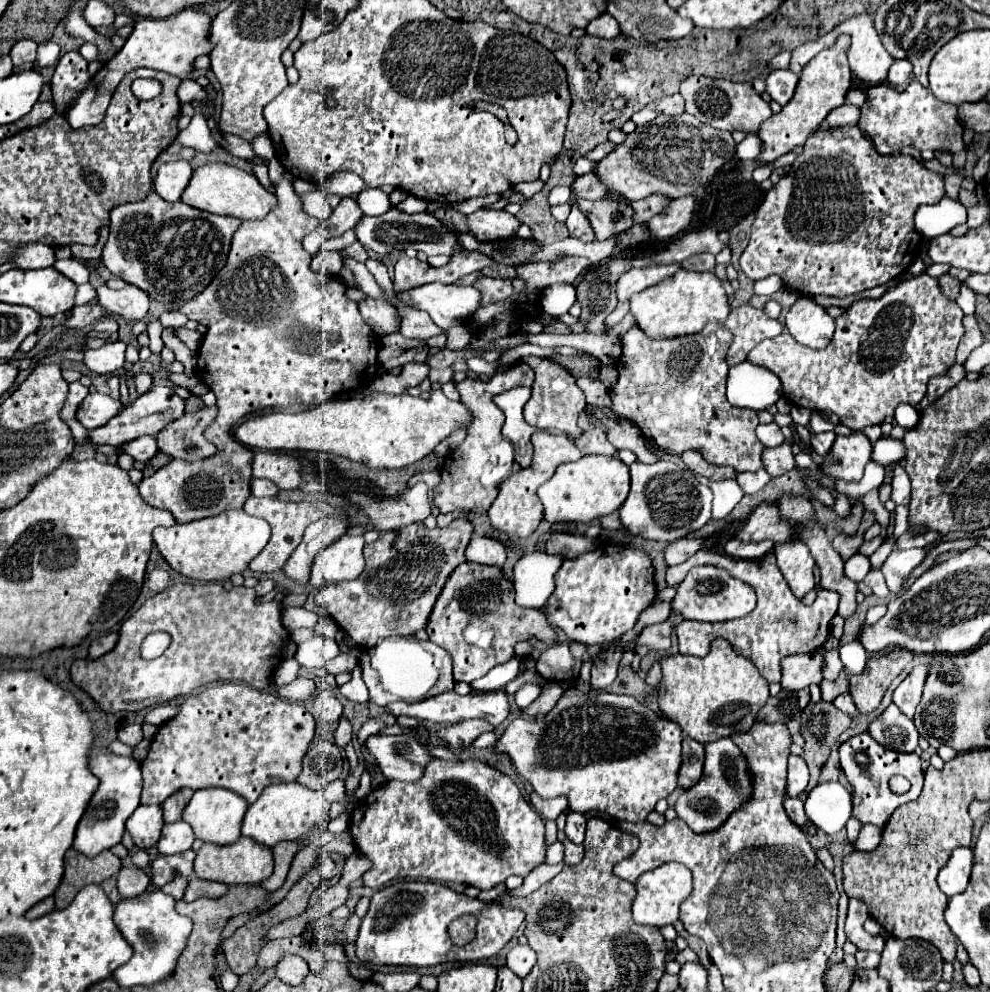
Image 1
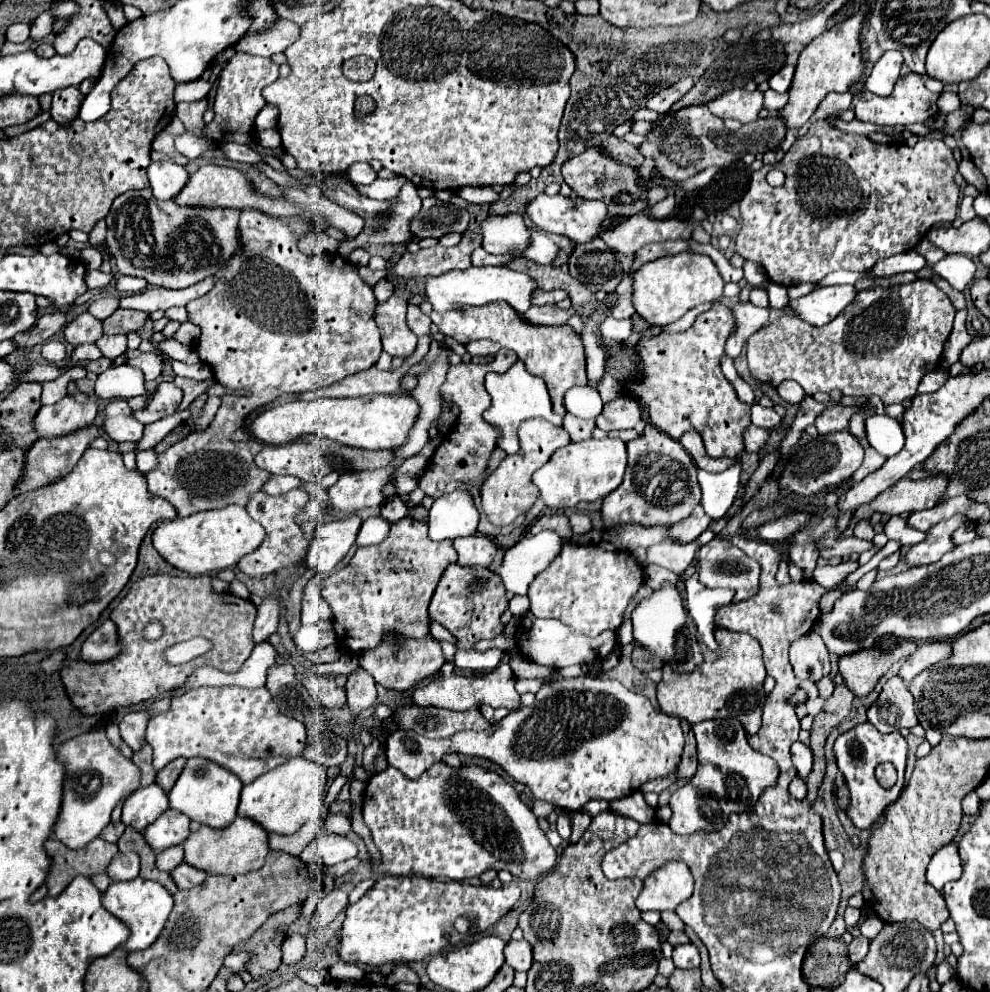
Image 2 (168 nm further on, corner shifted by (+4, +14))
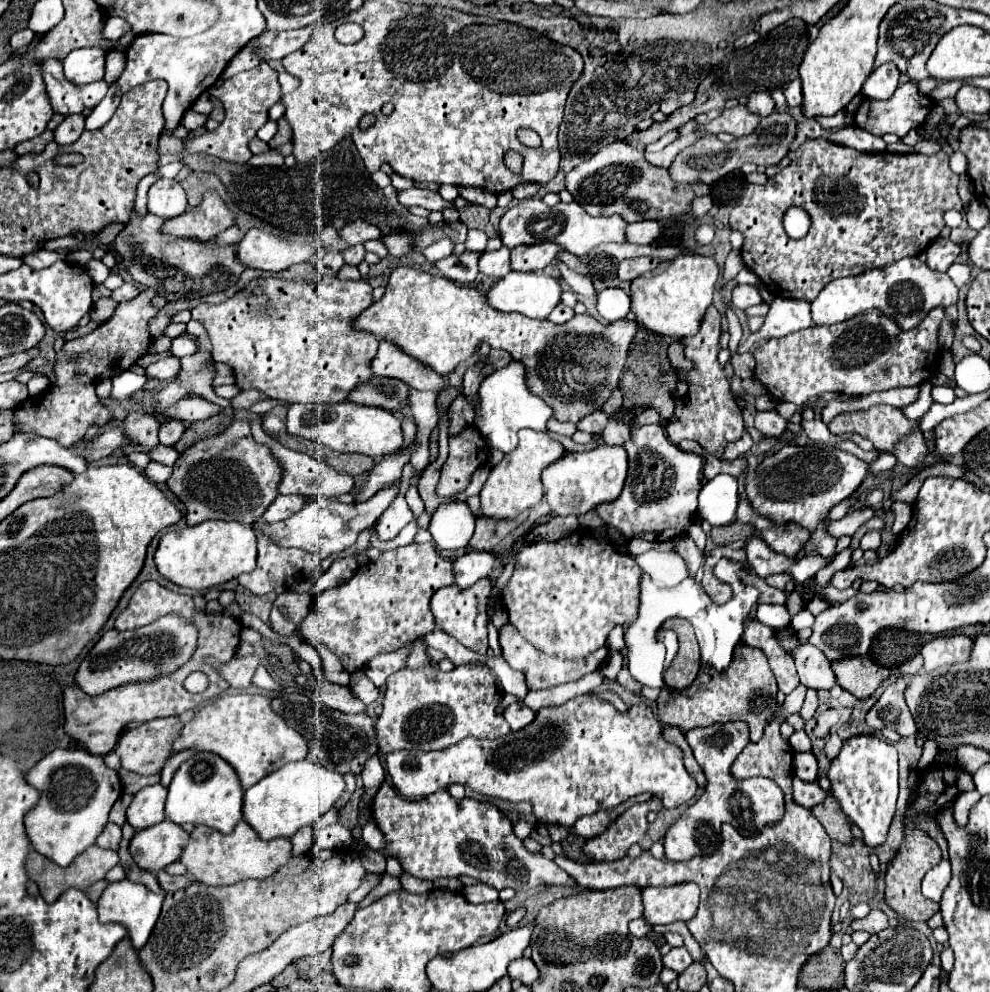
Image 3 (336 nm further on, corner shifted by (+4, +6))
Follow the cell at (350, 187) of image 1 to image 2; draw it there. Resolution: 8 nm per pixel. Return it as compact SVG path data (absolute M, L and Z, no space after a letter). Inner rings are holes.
M355 163L345 171L345 177L355 185L369 185L377 179L377 173L371 169L369 163Z

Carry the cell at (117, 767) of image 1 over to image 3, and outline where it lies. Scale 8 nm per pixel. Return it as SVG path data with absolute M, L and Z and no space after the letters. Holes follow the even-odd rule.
M55 749L47 753L35 767L27 773L27 783L39 791L39 801L33 809L25 815L25 829L29 835L29 841L37 853L43 857L55 861L61 867L67 867L79 853L83 853L87 847L95 843L99 833L103 831L103 825L107 823L109 811L113 803L121 795L121 781L117 771L109 769L103 763L103 757L91 755L85 749Z

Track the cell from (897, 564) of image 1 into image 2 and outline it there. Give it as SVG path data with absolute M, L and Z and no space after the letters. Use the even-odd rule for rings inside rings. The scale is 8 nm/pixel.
M837 531L819 543L821 557L825 557L825 559L843 559L843 557L849 557L851 553L863 553L873 547L875 547L873 541L861 541L857 537L837 541Z

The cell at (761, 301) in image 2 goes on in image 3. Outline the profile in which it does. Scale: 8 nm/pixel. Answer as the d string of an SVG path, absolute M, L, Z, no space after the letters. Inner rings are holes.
M737 285L733 289L733 299L731 303L739 309L747 309L751 305L759 305L763 299L759 295L759 289L753 287L753 285Z

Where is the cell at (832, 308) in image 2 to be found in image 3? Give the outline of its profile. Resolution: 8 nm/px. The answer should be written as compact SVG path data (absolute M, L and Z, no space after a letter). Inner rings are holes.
M903 257L891 265L831 281L811 303L811 317L815 325L831 325L847 321L869 309L879 309L885 311L885 317L895 321L901 331L909 331L915 329L915 325L919 325L931 309L949 307L955 303L957 287L947 273L941 275L931 271L923 261L919 261L919 257Z

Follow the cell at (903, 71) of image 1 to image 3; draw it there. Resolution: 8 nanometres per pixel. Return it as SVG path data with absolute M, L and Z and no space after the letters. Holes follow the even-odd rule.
M887 63L877 67L863 85L863 93L869 99L889 99L899 85L899 71Z

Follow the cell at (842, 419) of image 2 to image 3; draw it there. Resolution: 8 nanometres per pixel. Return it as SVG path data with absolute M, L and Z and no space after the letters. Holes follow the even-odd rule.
M877 405L871 407L867 411L857 411L857 413L843 413L839 417L835 417L829 425L829 431L833 435L841 435L841 433L859 433L861 437L869 439L875 449L879 451L889 451L893 453L899 463L903 463L905 467L917 467L925 461L925 457L929 455L929 447L923 439L923 433L919 429L919 419L907 419L903 415L901 409L897 407L889 407L889 405Z

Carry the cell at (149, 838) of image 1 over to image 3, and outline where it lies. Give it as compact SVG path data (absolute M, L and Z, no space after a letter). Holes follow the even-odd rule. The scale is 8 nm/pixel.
M159 783L143 787L139 793L135 793L131 805L127 807L127 821L133 825L133 829L141 831L143 827L151 827L163 821L165 797L167 797L167 789Z

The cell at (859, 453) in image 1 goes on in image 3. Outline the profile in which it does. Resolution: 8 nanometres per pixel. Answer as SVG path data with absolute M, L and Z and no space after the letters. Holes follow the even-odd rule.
M821 443L783 445L777 453L767 455L753 471L745 473L745 495L751 509L775 525L797 523L813 533L827 517L831 507L851 497L863 483L869 465L851 453L831 449Z

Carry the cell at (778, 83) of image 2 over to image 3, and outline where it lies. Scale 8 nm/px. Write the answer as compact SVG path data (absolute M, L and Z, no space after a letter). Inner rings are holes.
M795 79L787 89L783 89L785 97L787 97L787 105L789 107L801 107L803 103L803 91L801 91L801 81Z

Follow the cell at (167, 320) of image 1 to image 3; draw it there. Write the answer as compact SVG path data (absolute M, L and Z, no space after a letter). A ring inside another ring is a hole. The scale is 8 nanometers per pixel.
M191 319L187 323L187 333L195 335L199 339L200 350L194 355L181 358L179 375L167 387L163 387L157 393L153 415L161 417L163 423L171 421L167 417L167 409L171 405L175 405L177 401L181 401L181 399L199 395L199 397L203 397L207 401L213 401L217 397L215 391L213 391L215 371L209 365L211 363L211 343L209 343L207 331L199 321Z

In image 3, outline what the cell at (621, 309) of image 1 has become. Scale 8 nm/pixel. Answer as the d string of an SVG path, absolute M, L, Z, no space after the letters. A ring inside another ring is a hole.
M597 409L593 415L583 417L583 421L577 423L577 429L593 433L593 435L601 435L603 429L605 429L605 425L607 425L607 415L603 413L603 409Z

